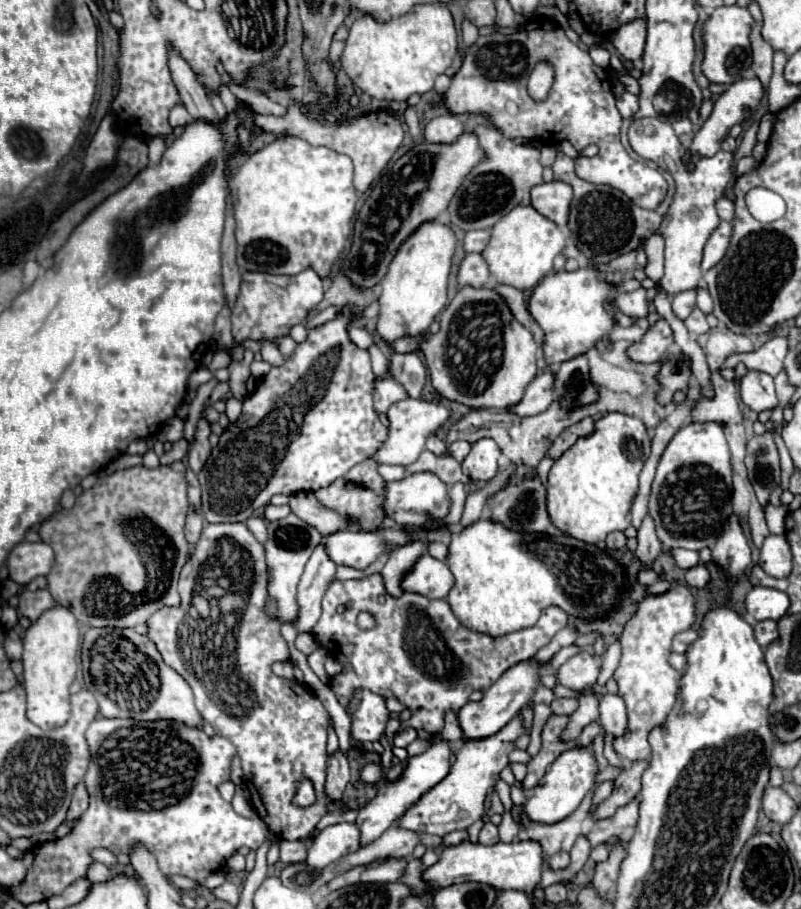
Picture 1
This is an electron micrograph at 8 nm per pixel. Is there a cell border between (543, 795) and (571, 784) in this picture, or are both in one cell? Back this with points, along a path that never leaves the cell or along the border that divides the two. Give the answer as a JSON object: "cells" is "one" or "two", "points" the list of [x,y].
{"cells":"one","points":[[560,789]]}

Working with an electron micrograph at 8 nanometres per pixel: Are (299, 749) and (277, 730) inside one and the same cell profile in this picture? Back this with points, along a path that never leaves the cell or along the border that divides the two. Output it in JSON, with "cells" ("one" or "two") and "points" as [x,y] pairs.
{"cells":"one","points":[[288,736]]}

